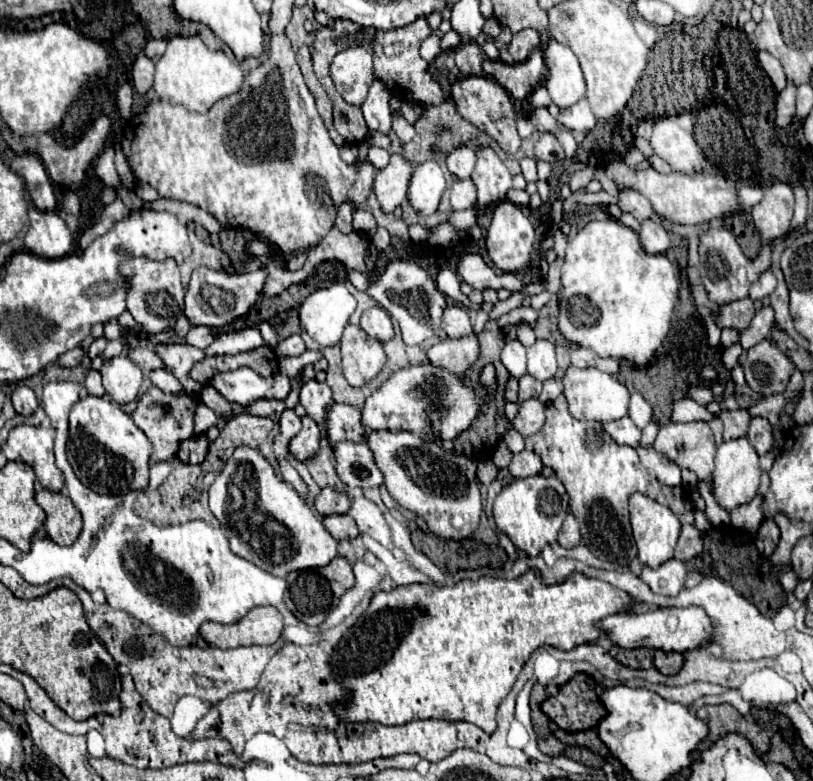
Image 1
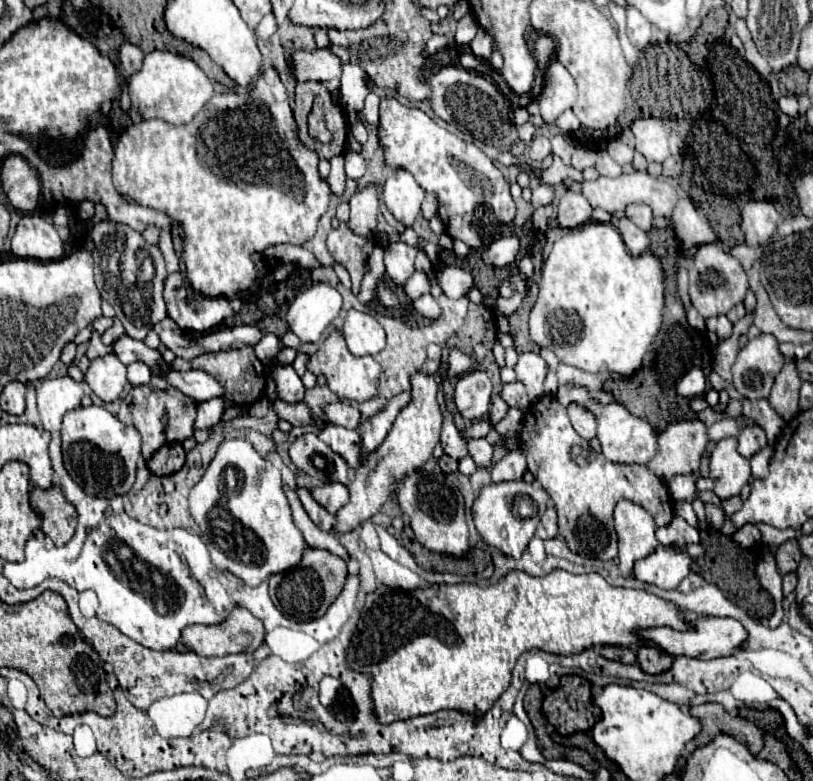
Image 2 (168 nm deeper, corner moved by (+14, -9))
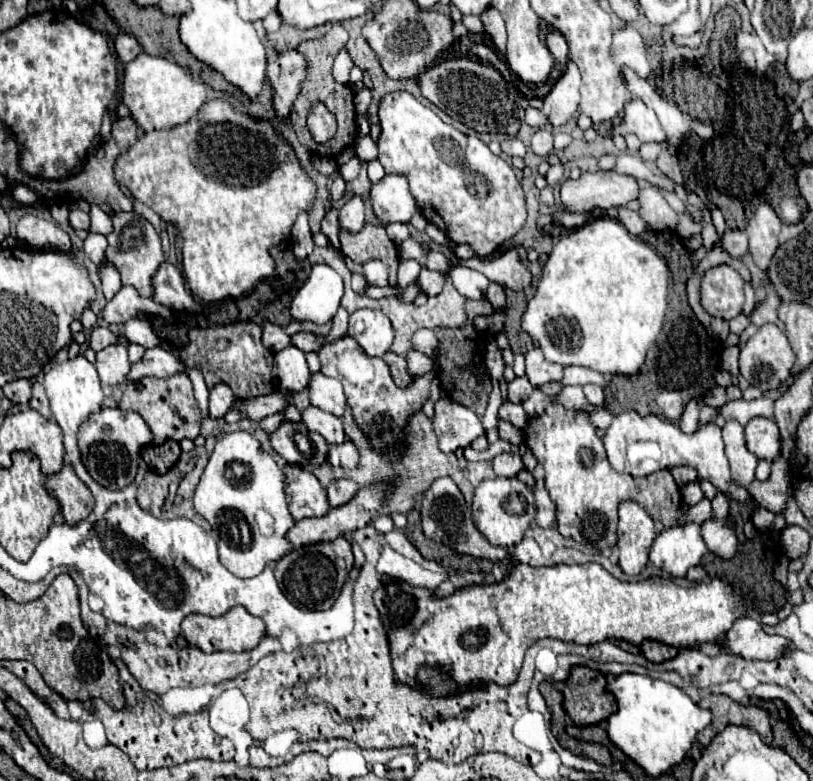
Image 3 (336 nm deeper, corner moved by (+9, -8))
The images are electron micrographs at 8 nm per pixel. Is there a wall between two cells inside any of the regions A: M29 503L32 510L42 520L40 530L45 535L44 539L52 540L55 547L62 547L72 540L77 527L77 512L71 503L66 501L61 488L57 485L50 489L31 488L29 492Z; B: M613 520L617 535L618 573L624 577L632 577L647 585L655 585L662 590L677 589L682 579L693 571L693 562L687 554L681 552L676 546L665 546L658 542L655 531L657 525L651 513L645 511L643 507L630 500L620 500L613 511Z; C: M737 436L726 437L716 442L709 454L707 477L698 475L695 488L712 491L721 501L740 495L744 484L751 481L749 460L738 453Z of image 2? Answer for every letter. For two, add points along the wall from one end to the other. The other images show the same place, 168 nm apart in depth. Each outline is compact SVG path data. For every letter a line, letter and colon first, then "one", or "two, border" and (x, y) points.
A: one
B: two, border (660, 543), (650, 554), (635, 563), (632, 569), (633, 574)
C: one

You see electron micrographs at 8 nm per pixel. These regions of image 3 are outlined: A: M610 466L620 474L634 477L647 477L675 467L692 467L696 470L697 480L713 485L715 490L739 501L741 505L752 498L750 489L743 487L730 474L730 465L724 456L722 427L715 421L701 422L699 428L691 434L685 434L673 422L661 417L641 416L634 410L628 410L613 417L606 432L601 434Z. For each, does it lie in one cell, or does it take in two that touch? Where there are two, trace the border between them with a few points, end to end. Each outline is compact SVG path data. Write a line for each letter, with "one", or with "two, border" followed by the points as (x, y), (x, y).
A: one

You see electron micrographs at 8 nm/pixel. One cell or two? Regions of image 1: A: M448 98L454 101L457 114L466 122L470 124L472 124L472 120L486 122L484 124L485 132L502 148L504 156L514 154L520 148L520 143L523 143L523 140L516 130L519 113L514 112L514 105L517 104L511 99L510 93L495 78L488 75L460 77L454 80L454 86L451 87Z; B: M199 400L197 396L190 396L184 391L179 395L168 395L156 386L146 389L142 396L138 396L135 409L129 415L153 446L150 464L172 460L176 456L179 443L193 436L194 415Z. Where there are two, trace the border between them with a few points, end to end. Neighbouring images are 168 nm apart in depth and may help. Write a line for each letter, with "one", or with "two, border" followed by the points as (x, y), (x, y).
A: one
B: one

